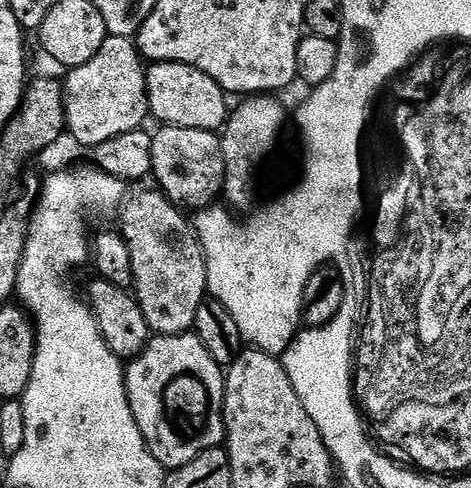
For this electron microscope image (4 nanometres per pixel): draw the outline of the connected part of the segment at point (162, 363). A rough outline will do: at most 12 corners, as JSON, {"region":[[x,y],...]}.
{"region":[[194,332],[149,337],[124,388],[171,472],[224,437],[225,371]]}

